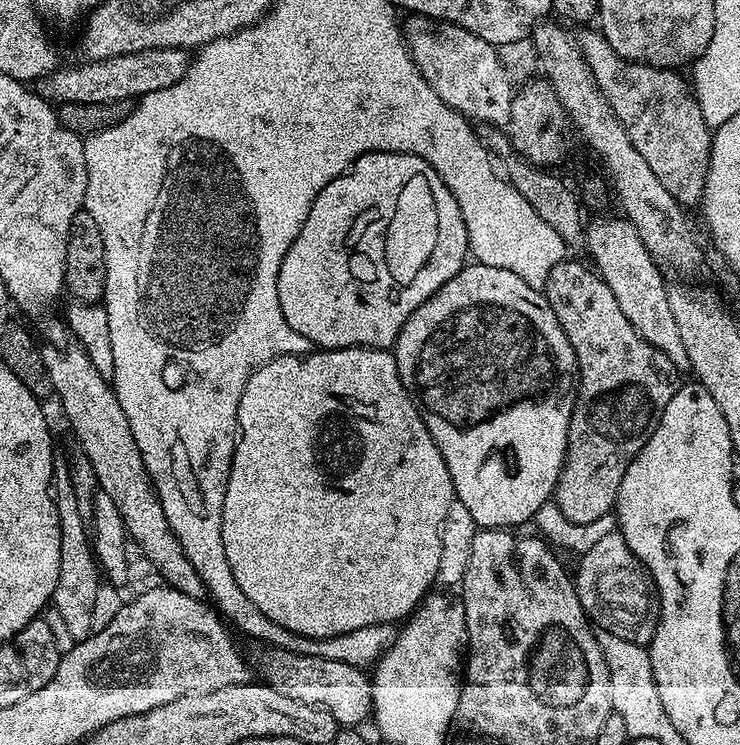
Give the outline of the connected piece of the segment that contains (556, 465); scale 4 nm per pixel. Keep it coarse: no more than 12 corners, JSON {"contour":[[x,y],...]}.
{"contour":[[469,263],[394,355],[455,499],[553,499],[578,387],[543,291]]}

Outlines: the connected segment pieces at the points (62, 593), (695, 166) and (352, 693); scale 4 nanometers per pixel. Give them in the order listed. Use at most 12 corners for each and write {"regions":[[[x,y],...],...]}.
{"regions":[[[52,457],[62,534],[58,610],[72,641],[93,633],[102,573],[69,457]],[[578,43],[634,150],[699,205],[712,132],[689,81]],[[264,646],[259,679],[340,726],[372,714],[363,668]]]}

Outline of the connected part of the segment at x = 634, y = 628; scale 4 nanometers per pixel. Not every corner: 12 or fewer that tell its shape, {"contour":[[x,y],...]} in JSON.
{"contour":[[619,530],[579,557],[576,593],[596,628],[652,643],[652,575]]}

